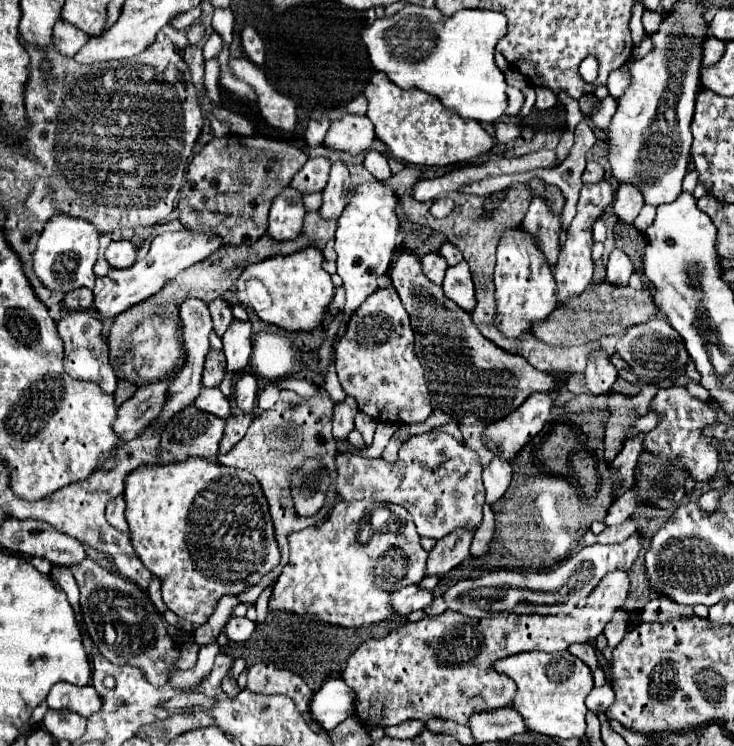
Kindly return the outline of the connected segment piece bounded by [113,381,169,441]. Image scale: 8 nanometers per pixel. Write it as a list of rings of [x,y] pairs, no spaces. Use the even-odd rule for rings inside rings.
[[[169,381],[139,387],[135,395],[117,409],[117,419],[113,421],[113,431],[121,441],[135,439],[143,429],[161,413],[167,399]]]

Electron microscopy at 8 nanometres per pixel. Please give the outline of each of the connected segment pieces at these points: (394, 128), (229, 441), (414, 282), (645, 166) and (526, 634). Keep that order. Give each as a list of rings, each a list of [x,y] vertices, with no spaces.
[[[375,73],[371,77],[371,81],[365,87],[367,97],[367,117],[371,119],[371,123],[375,125],[375,135],[377,139],[381,139],[393,157],[397,157],[403,163],[411,163],[411,165],[425,165],[425,167],[447,167],[447,165],[455,165],[455,163],[463,163],[469,161],[485,151],[491,149],[493,139],[491,135],[477,123],[477,121],[467,121],[461,119],[453,109],[447,109],[441,105],[441,101],[433,95],[427,95],[423,91],[401,91],[399,87],[393,87],[393,83],[389,83],[385,73]]]
[[[257,411],[252,413],[239,413],[235,417],[229,417],[225,421],[225,429],[223,429],[223,439],[219,441],[219,453],[227,453],[235,443],[239,443],[239,439],[245,437],[253,416],[257,416]]]
[[[395,253],[391,263],[391,281],[403,301],[403,307],[411,315],[417,359],[425,369],[429,391],[435,391],[435,407],[427,421],[405,425],[391,437],[381,455],[385,461],[397,461],[397,453],[409,437],[421,435],[449,423],[451,419],[459,423],[489,425],[501,419],[501,415],[505,417],[515,411],[531,393],[553,393],[561,387],[561,379],[541,373],[519,355],[505,353],[493,343],[487,343],[485,337],[479,335],[477,327],[473,327],[469,313],[461,311],[461,307],[457,307],[451,299],[445,299],[439,285],[425,279],[421,259],[417,255]]]
[[[669,19],[669,23],[661,23],[661,27],[659,27],[659,31],[655,33],[655,35],[651,35],[651,39],[653,39],[653,45],[655,45],[655,49],[649,53],[649,55],[645,55],[643,59],[633,59],[631,63],[629,63],[629,75],[631,75],[631,85],[625,89],[625,93],[617,99],[617,111],[615,111],[615,115],[613,115],[613,119],[611,119],[611,125],[609,125],[609,153],[607,153],[607,161],[609,161],[609,165],[611,165],[611,177],[617,181],[617,183],[631,183],[631,185],[637,185],[639,189],[641,189],[641,193],[643,193],[643,199],[645,199],[645,203],[649,203],[649,205],[661,205],[661,203],[669,203],[669,201],[675,201],[675,197],[681,193],[681,181],[683,181],[683,177],[685,177],[685,173],[687,173],[687,165],[689,165],[689,157],[691,157],[691,131],[689,131],[689,123],[691,123],[691,119],[693,119],[693,107],[695,107],[695,95],[697,95],[697,91],[699,91],[699,83],[697,83],[697,71],[701,69],[701,43],[703,43],[703,35],[705,35],[705,31],[707,31],[709,27],[705,25],[705,21],[703,21],[703,25],[701,25],[701,37],[699,39],[693,39],[693,37],[685,37],[683,33],[679,33],[679,29],[677,29],[677,19]]]
[[[613,571],[613,575],[605,575],[601,583],[591,591],[587,605],[575,617],[569,615],[505,615],[505,617],[487,617],[473,619],[461,613],[445,611],[437,617],[425,617],[419,623],[405,623],[401,629],[391,631],[383,639],[365,641],[347,661],[347,669],[343,671],[343,681],[355,689],[357,701],[355,711],[357,717],[365,723],[367,729],[381,725],[397,725],[407,719],[429,719],[441,717],[451,719],[461,725],[469,723],[469,717],[479,711],[491,711],[499,707],[509,707],[509,699],[513,699],[513,681],[497,675],[491,663],[503,659],[507,655],[515,655],[521,651],[565,651],[571,643],[587,643],[603,633],[605,625],[611,621],[613,613],[623,607],[629,597],[629,577],[625,571]]]

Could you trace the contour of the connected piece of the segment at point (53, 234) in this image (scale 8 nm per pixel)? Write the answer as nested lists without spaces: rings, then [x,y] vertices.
[[[53,217],[41,237],[37,239],[37,247],[33,253],[33,269],[39,281],[55,293],[69,293],[77,287],[93,289],[95,275],[93,265],[97,261],[99,249],[99,235],[93,223],[85,223],[83,219],[69,219],[69,217]]]

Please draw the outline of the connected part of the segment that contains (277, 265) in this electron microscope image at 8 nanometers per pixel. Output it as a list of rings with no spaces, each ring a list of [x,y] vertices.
[[[305,247],[289,257],[271,257],[249,265],[237,279],[237,295],[241,305],[269,325],[277,325],[287,331],[315,331],[335,295],[331,275],[323,271],[321,261],[321,251]]]

